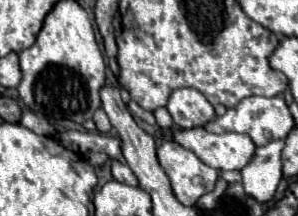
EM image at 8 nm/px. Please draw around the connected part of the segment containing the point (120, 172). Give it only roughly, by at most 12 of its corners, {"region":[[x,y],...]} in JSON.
{"region":[[111,161],[111,173],[121,183],[137,185],[125,163]]}

